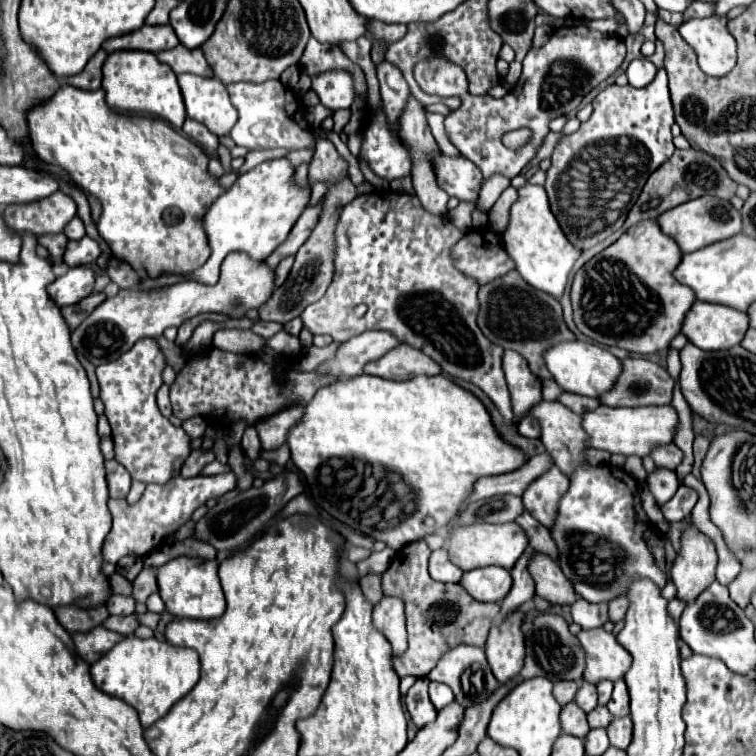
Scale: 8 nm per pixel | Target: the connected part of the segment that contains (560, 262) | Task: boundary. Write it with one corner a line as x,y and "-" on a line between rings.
525,185
519,189
519,199
511,207
511,217
503,233
503,241
523,281
533,285
535,289
549,293
555,299
563,297
569,273
581,251
567,241
563,229
559,227
555,215
549,209
547,193
541,185

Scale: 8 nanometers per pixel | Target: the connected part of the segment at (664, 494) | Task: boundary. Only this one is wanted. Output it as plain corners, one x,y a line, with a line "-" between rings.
655,467
655,471
647,477
647,487
659,505
667,503
679,487
677,473
667,467

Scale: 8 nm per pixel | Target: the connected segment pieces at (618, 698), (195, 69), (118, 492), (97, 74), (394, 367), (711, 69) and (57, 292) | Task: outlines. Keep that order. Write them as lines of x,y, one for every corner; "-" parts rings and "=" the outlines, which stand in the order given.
623,679
615,681
613,697
607,703
607,709
611,711
613,717
625,717
625,715
629,715
629,693
627,693
627,685
625,685
=
177,45
175,49
159,51
157,57
159,57
159,61
167,63
177,75
193,73
193,75
201,75
201,77
213,77
213,71
211,71
209,63
205,61
201,49
187,49
183,45
=
105,461
105,471
107,471
107,485
109,485
109,495
119,499
119,497
125,497
129,493
129,487
131,487
131,477
127,473
127,469
117,463
117,461
=
99,49
99,53
95,53
95,57
91,57
91,61
83,69
83,73
79,73
75,77
67,77
67,83
69,85
79,85
81,89
99,89
101,79
103,79
101,69
103,69
105,59
107,59
107,53
103,49
=
397,345
377,361
371,361
365,365
365,373
377,375
383,379
397,379
405,381
417,375
439,375
441,369
431,361
423,351
411,349
407,345
=
689,19
679,25
679,33
695,49
699,57
699,67
711,77
723,77
735,65
735,39
727,31
727,19
=
71,267
65,275
57,277
47,291
59,307
73,305
75,301
81,301
93,293
95,279
97,273
91,267

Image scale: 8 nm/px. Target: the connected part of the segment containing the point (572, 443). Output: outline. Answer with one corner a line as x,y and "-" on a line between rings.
539,401
527,411
529,417
535,417
541,425
541,443
547,453
563,469
563,473
571,475
571,465
575,461
583,461
583,429
579,425
581,417
561,405
559,401

